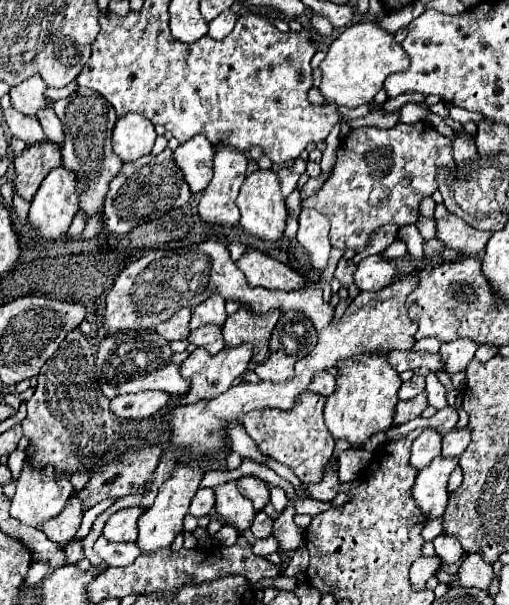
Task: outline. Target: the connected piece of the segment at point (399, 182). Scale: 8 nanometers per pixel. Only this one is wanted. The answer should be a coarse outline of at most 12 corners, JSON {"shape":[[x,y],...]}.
{"shape":[[427,122],[353,130],[323,188],[301,200],[331,244],[361,252],[415,224],[453,168]]}

